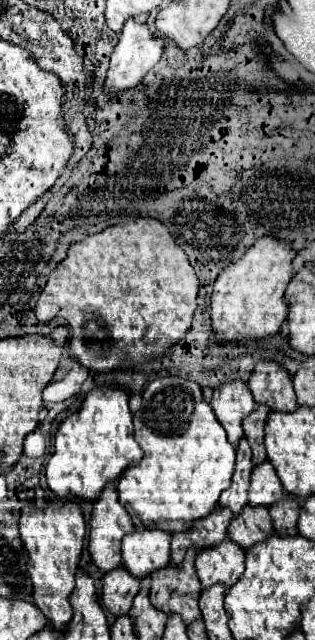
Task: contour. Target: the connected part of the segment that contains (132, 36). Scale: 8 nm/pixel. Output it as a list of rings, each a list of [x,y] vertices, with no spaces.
[[[130,18],[126,20],[122,32],[120,32],[120,40],[112,52],[110,58],[110,68],[108,68],[108,78],[106,78],[106,90],[128,90],[132,86],[136,86],[142,76],[154,68],[154,64],[162,58],[162,50],[164,50],[164,38],[156,36],[146,22],[140,22],[138,18]]]

